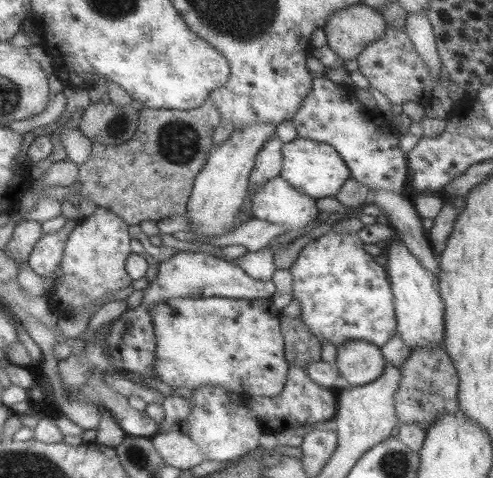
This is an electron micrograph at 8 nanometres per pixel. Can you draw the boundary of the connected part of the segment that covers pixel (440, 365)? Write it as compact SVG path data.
M438 344L436 349L411 350L411 354L401 365L400 383L394 396L398 425L416 424L425 431L430 424L436 422L440 414L452 414L459 409L457 372L443 346L444 344Z

